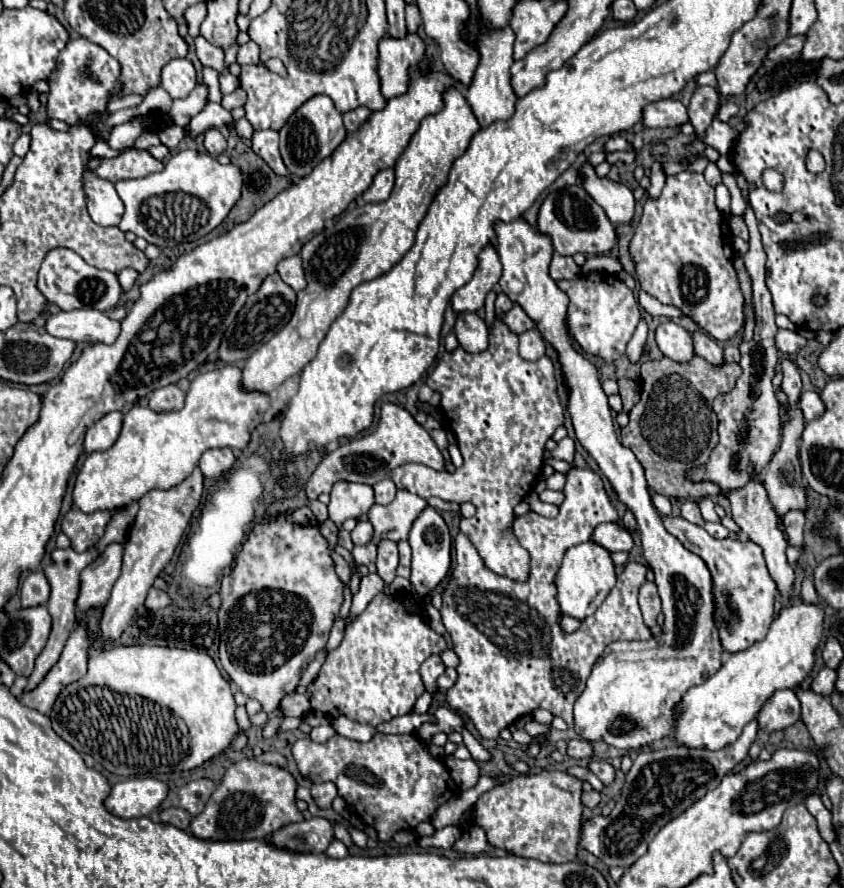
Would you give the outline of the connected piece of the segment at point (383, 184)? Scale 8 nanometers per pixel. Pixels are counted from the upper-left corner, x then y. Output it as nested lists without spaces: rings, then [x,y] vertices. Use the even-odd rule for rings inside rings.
[[[389,167],[389,169],[381,169],[375,177],[373,177],[373,183],[371,187],[363,193],[363,199],[367,203],[379,203],[379,201],[385,201],[389,195],[391,195],[391,189],[395,185],[395,171]]]

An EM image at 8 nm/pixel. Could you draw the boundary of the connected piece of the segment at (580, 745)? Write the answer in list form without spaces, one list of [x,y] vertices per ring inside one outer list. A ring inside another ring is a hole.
[[[573,739],[567,743],[567,755],[573,759],[587,759],[593,755],[593,745],[585,739]]]

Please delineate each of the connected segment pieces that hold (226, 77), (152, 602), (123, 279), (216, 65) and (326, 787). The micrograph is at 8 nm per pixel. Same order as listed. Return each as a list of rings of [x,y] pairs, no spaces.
[[[229,71],[221,73],[221,75],[219,75],[219,81],[221,81],[221,91],[223,91],[223,95],[233,93],[233,91],[239,87],[239,79],[233,77]]]
[[[149,589],[149,595],[145,599],[145,607],[151,609],[151,611],[157,611],[157,609],[163,609],[167,607],[167,593],[157,593],[157,589]]]
[[[123,269],[119,275],[119,283],[121,283],[121,287],[123,287],[123,291],[129,291],[131,287],[133,287],[133,283],[135,283],[135,279],[139,277],[139,273],[137,271],[133,271],[133,269]]]
[[[203,37],[195,39],[195,47],[197,47],[197,55],[199,61],[207,67],[213,67],[215,71],[223,71],[223,51],[211,43],[207,43]]]
[[[331,781],[317,783],[311,787],[311,795],[321,809],[329,809],[331,801],[337,797],[337,789],[335,789],[335,785],[331,785]]]

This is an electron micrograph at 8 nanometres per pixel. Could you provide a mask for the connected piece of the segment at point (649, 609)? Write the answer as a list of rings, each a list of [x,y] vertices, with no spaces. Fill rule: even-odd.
[[[645,583],[639,591],[639,607],[643,611],[643,619],[645,625],[651,629],[653,637],[657,637],[659,633],[663,633],[661,627],[661,601],[659,601],[659,593],[655,589],[655,583]]]

